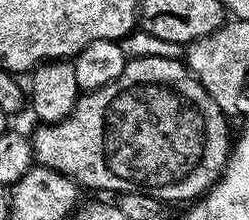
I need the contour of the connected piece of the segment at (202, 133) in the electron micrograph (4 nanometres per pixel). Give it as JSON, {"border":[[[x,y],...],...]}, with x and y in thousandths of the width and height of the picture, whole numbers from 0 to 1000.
{"border":[[[538,259],[506,273],[494,323],[458,368],[394,405],[329,418],[313,436],[309,482],[285,505],[285,523],[269,523],[269,541],[165,559],[145,573],[153,586],[124,605],[133,723],[145,745],[185,750],[193,768],[217,768],[269,795],[289,823],[305,823],[313,845],[337,850],[345,864],[353,864],[349,855],[426,859],[442,886],[570,877],[574,886],[606,886],[643,914],[771,923],[795,895],[819,895],[831,864],[876,823],[904,777],[904,745],[916,741],[928,691],[920,568],[928,568],[924,536],[908,532],[880,486],[880,468],[863,468],[863,450],[847,450],[847,432],[831,432],[815,377],[799,377],[799,359],[783,359],[783,341],[751,309],[739,273],[707,259]]]}

